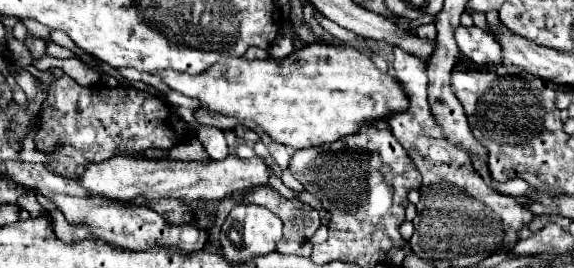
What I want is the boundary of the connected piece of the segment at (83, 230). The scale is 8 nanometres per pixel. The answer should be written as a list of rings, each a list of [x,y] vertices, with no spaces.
[[[35,190],[35,193],[37,201],[51,211],[51,221],[53,221],[53,225],[55,225],[57,239],[61,239],[63,243],[73,243],[73,241],[81,241],[81,239],[85,239],[85,237],[93,237],[93,235],[87,231],[87,227],[75,227],[75,225],[67,223],[67,219],[63,217],[63,213],[61,213],[47,197],[43,196],[38,190]]]

